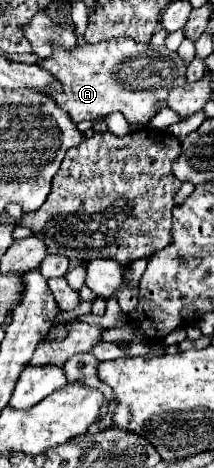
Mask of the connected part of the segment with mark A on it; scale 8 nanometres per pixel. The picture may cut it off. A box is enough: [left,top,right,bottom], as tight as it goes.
[36,38,188,122]

